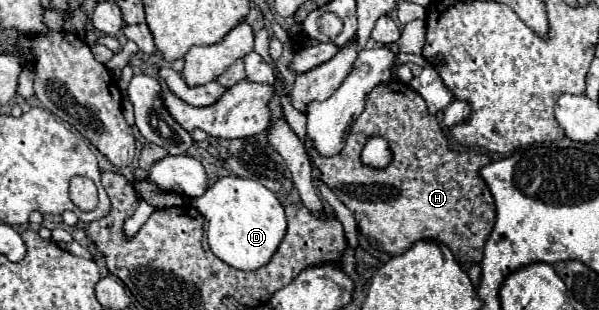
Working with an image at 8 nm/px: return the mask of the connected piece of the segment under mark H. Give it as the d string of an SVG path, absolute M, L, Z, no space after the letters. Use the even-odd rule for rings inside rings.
M393 81L377 85L339 155L321 157L309 139L305 147L321 169L321 179L353 211L359 229L373 245L381 243L379 247L385 247L387 253L399 255L413 243L429 239L447 245L461 265L481 263L483 245L495 225L495 203L479 171L491 159L483 153L451 151L435 115L427 111L423 97L409 85ZM371 135L381 135L391 145L393 161L387 169L363 167L359 159Z

